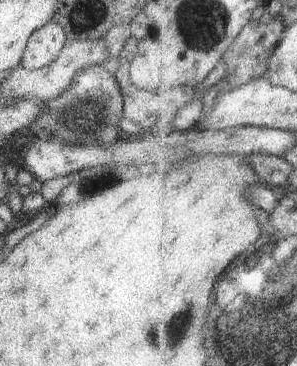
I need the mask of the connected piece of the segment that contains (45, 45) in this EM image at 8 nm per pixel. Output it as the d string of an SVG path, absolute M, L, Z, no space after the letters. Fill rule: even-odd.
M50 20L28 36L19 66L25 70L40 69L54 61L65 43L64 30Z

